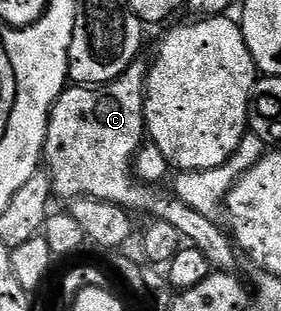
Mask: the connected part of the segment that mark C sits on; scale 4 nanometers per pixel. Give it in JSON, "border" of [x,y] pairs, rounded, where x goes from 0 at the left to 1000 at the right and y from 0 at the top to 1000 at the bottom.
{"border":[[[480,196],[463,206],[463,219],[438,235],[423,254],[402,254],[395,267],[370,267],[359,273],[249,273],[224,293],[221,305],[192,331],[189,350],[178,357],[178,386],[171,389],[171,415],[164,418],[164,482],[157,489],[157,537],[178,569],[178,588],[192,598],[192,627],[214,633],[224,627],[235,646],[260,646],[295,633],[313,640],[374,640],[381,653],[409,653],[431,666],[445,666],[466,685],[488,678],[523,678],[534,688],[537,707],[566,704],[569,711],[598,711],[598,723],[616,723],[626,736],[641,740],[651,772],[662,772],[680,791],[694,794],[726,820],[730,833],[744,839],[751,868],[794,884],[836,884],[854,865],[847,826],[801,749],[783,743],[779,730],[762,717],[769,714],[751,695],[715,688],[705,675],[683,672],[669,659],[655,659],[655,646],[641,646],[630,627],[609,621],[591,608],[552,611],[544,598],[523,595],[495,582],[477,556],[477,527],[470,521],[480,498],[491,492],[495,473],[512,457],[512,424],[520,415],[520,383],[505,373],[512,363],[512,325],[520,322],[520,244],[527,238],[523,206],[505,196]]]}

